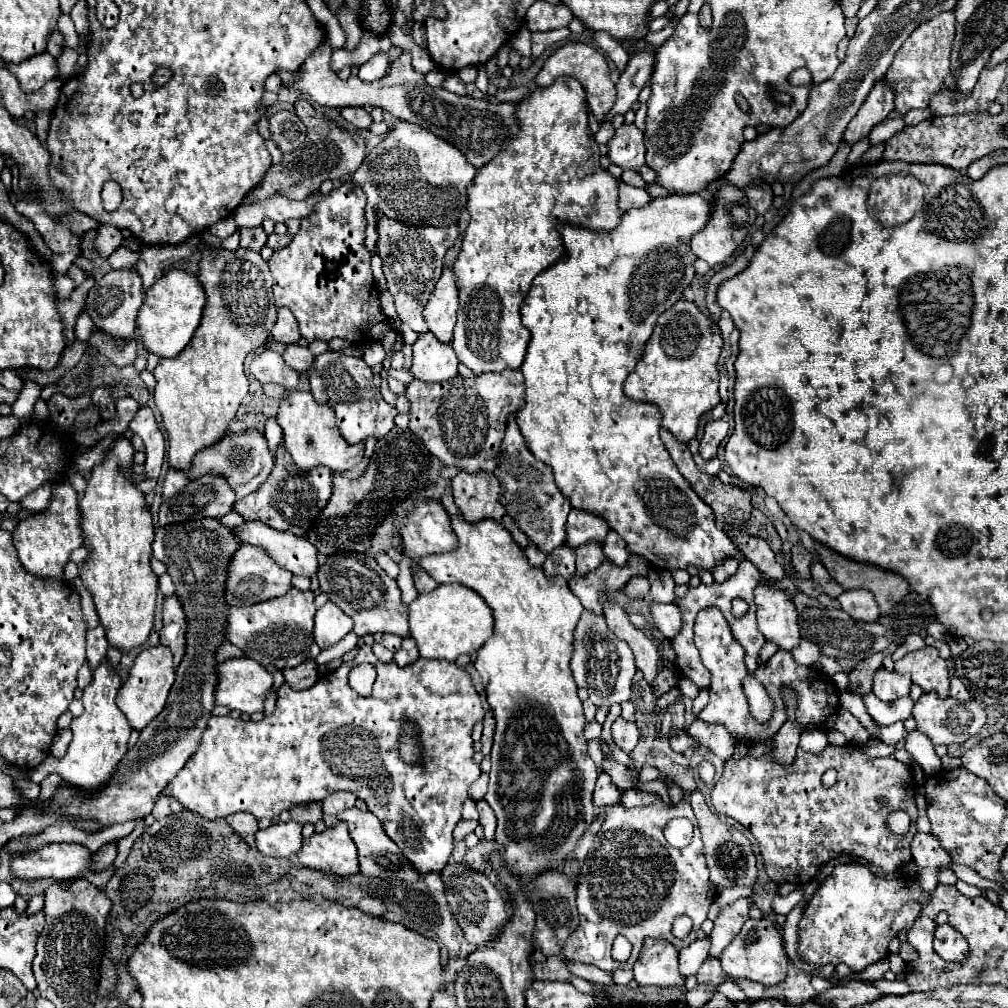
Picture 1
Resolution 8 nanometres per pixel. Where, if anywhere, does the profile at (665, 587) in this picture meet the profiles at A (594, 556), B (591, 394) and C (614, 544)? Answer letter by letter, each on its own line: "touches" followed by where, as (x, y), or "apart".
A: apart
B: touches (660, 570)
C: apart

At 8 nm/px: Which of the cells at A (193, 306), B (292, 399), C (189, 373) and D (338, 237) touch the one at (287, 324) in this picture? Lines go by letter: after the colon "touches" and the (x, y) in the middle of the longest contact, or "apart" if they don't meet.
A: apart
B: apart
C: touches (274, 321)
D: touches (294, 316)

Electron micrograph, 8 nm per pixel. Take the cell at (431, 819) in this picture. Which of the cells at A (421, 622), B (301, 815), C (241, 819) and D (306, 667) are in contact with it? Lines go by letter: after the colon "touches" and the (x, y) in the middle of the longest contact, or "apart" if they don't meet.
A: touches (437, 659)
B: touches (304, 803)
C: touches (245, 811)
D: touches (302, 689)

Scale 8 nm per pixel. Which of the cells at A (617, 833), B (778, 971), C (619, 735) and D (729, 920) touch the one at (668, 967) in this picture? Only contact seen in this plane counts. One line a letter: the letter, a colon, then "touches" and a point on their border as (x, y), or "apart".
A: touches (654, 938)
B: apart
C: apart
D: apart

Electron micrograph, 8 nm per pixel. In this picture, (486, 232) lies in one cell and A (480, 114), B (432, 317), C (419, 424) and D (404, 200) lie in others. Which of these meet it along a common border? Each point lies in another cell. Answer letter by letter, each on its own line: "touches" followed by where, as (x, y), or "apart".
A: touches (507, 142)
B: touches (457, 306)
C: touches (496, 371)
D: touches (467, 194)

